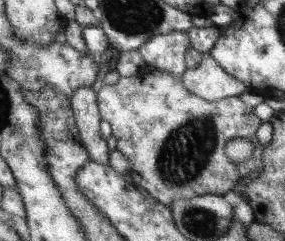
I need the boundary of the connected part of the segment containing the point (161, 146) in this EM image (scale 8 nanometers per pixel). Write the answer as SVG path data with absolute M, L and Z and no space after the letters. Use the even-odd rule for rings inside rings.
M148 66L131 77L119 78L117 84L103 85L96 94L100 118L111 124L112 136L117 140L116 149L121 151L130 163L131 171L127 177L163 205L170 206L175 200L207 194L224 196L233 190L242 178L251 177L256 171L262 175L264 145L259 143L256 136L262 121L255 115L254 108L243 103L239 96L207 101L188 90L185 83L174 74L163 70L155 72L154 68ZM241 138L254 145L253 155L250 155L247 161L231 161L225 153L225 144Z

